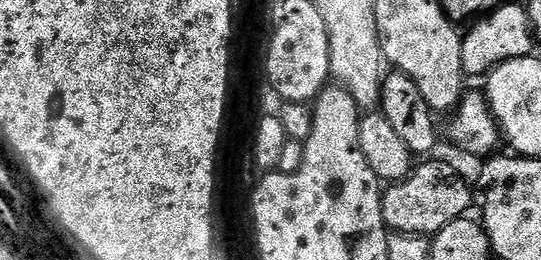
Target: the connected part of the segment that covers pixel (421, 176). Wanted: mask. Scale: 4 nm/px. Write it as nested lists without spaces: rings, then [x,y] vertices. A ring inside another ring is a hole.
[[[424,159],[421,161],[424,161],[421,163],[420,166],[417,164],[415,168],[411,170],[411,172],[408,174],[408,176],[401,178],[400,181],[394,181],[391,182],[383,190],[382,193],[382,215],[384,216],[384,224],[388,226],[389,230],[393,234],[398,233],[410,233],[414,237],[422,237],[425,239],[431,238],[435,233],[438,231],[442,231],[442,227],[446,227],[446,223],[454,223],[454,219],[458,219],[459,217],[465,216],[469,212],[468,208],[472,205],[472,189],[470,186],[467,185],[466,182],[464,182],[464,177],[462,174],[459,173],[458,170],[455,169],[454,166],[451,165],[448,161],[428,161],[432,159]]]

